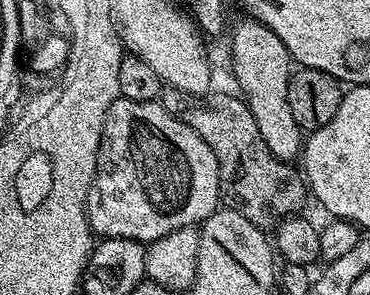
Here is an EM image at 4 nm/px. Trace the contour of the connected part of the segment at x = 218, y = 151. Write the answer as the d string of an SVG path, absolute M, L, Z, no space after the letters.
M165 88L158 100L170 115L174 115L186 127L198 131L202 139L214 151L214 159L218 159L220 168L220 192L223 200L231 208L237 209L250 223L265 231L275 230L276 226L286 217L299 214L304 205L304 200L309 200L310 190L302 176L301 170L295 164L283 161L274 156L270 147L266 147L266 139L262 139L262 131L258 131L258 123L254 123L254 115L250 115L248 105L239 96L212 97L213 95L196 96L186 91Z

